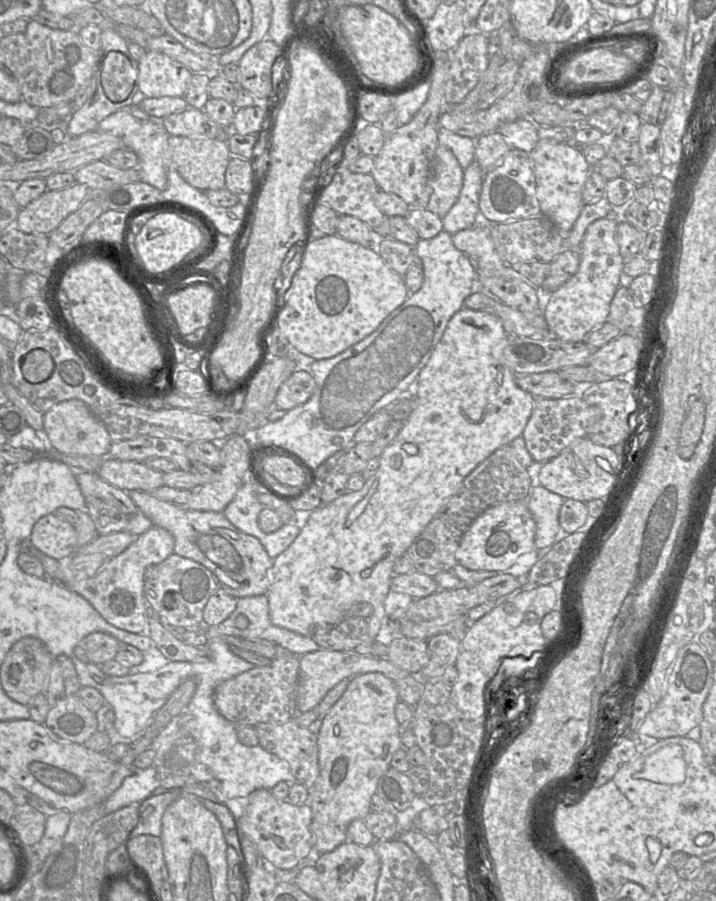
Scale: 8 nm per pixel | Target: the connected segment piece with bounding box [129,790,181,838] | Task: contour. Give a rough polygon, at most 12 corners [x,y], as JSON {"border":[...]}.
{"border":[[180,790],[152,795],[139,807],[129,838],[160,837],[162,816]]}

